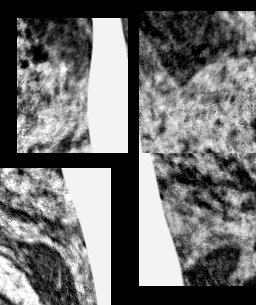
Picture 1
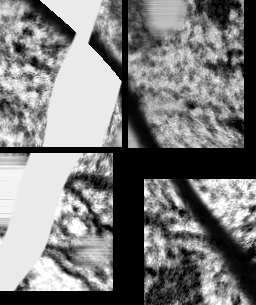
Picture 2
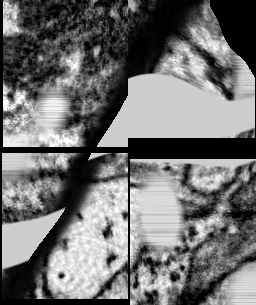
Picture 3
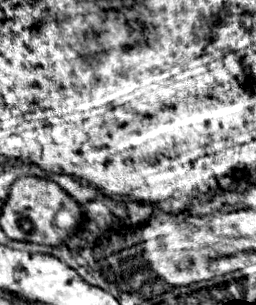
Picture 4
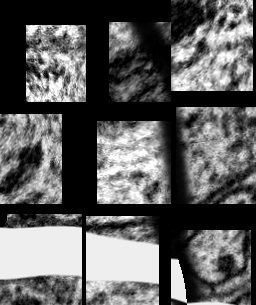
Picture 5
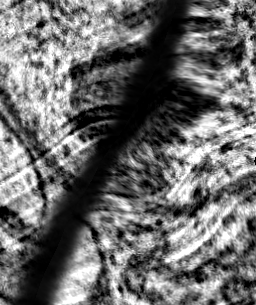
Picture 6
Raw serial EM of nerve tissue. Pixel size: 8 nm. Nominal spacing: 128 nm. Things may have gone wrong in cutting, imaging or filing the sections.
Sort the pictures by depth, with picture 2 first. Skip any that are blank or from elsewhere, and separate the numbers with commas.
2, 4, 1, 5, 3, 6

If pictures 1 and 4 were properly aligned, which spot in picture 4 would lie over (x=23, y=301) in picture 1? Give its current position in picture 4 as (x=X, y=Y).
(x=88, y=302)

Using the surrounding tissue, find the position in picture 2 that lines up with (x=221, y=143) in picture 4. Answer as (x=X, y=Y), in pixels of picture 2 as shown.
(x=248, y=225)

